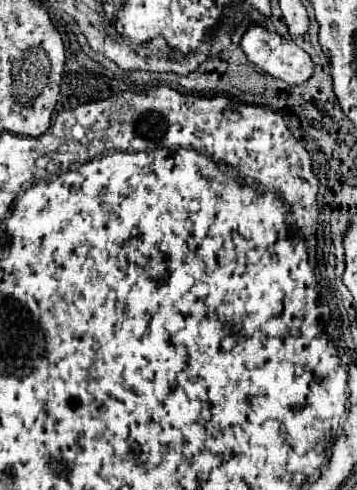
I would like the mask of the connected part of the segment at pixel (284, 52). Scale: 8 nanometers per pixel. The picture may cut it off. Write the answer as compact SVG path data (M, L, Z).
M252 25L240 41L248 61L258 65L268 75L290 85L304 83L312 75L312 59L306 51L276 33Z

